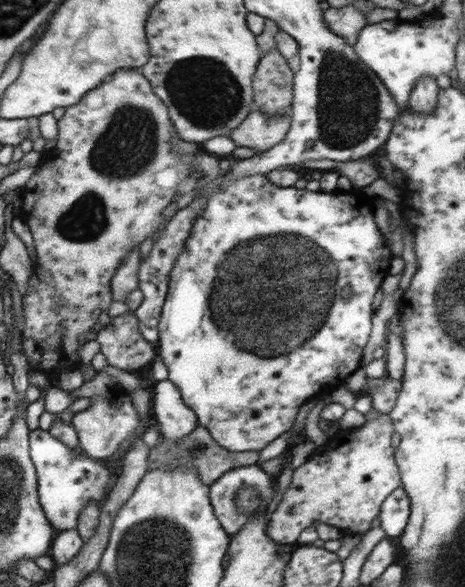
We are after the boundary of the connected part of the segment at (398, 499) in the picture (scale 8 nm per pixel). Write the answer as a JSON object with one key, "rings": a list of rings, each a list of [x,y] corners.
{"rings":[[[400,487],[390,493],[379,511],[380,527],[388,538],[401,536],[410,516],[410,503],[405,490]]]}

